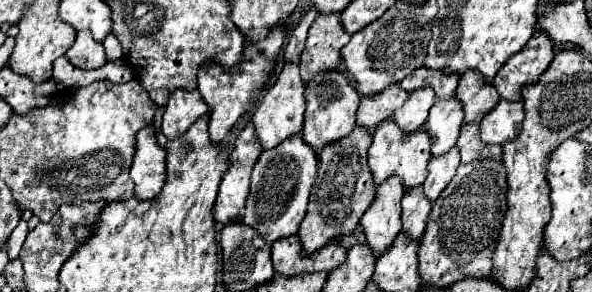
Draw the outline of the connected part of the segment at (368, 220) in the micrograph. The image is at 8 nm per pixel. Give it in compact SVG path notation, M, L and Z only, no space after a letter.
M389 177L385 185L377 185L373 205L361 217L361 227L365 231L367 243L373 249L375 257L379 257L401 231L401 197L405 187L399 177Z

